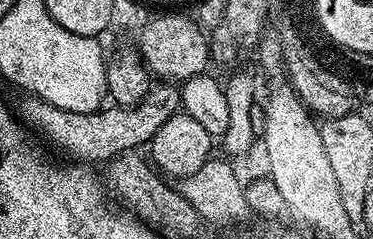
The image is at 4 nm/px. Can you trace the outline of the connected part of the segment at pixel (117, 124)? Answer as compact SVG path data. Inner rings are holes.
M172 83L153 84L144 101L129 109L104 107L94 113L67 113L31 95L23 99L25 101L18 108L23 124L33 134L41 133L58 152L65 153L68 156L65 158L76 163L107 163L121 153L139 150L139 145L147 146L158 127L181 108L181 90Z

